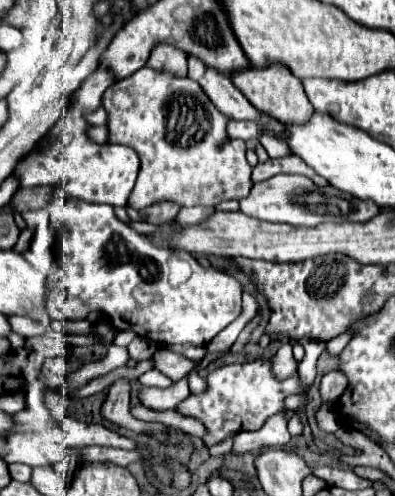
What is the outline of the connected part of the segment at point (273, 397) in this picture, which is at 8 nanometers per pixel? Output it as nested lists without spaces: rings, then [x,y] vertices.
[[[253,360],[253,362],[243,362],[243,364],[229,364],[213,370],[207,376],[207,392],[203,394],[191,394],[183,404],[177,406],[177,410],[185,416],[195,416],[199,418],[209,434],[203,438],[207,446],[213,446],[221,442],[229,434],[237,434],[241,430],[259,430],[263,422],[281,412],[283,398],[289,394],[299,394],[301,384],[297,374],[291,378],[279,382],[269,368],[269,360]]]

